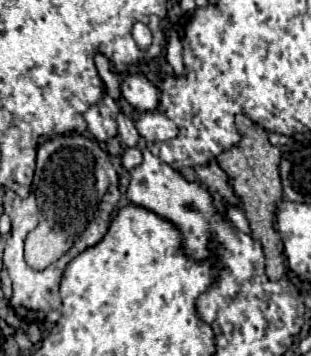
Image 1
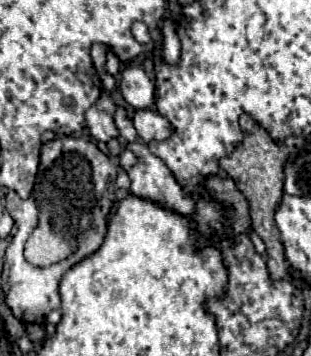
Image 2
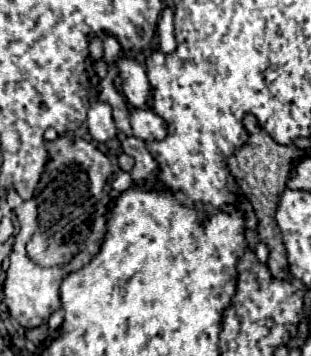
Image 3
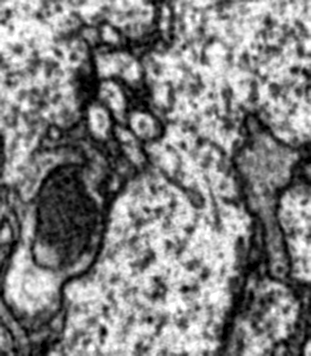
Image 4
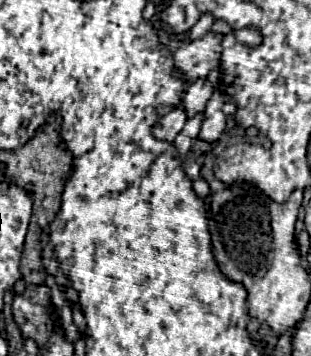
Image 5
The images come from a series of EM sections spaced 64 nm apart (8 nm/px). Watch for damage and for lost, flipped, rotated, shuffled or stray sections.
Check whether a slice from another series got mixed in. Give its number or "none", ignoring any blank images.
none

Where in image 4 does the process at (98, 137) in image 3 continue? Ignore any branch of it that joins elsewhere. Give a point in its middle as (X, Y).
(100, 123)

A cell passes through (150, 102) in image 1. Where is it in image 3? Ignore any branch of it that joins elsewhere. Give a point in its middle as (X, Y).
(136, 86)

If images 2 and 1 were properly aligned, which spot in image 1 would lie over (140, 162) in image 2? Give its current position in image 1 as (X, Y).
(140, 162)

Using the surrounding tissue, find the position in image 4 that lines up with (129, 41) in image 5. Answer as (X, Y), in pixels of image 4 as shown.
(181, 41)

